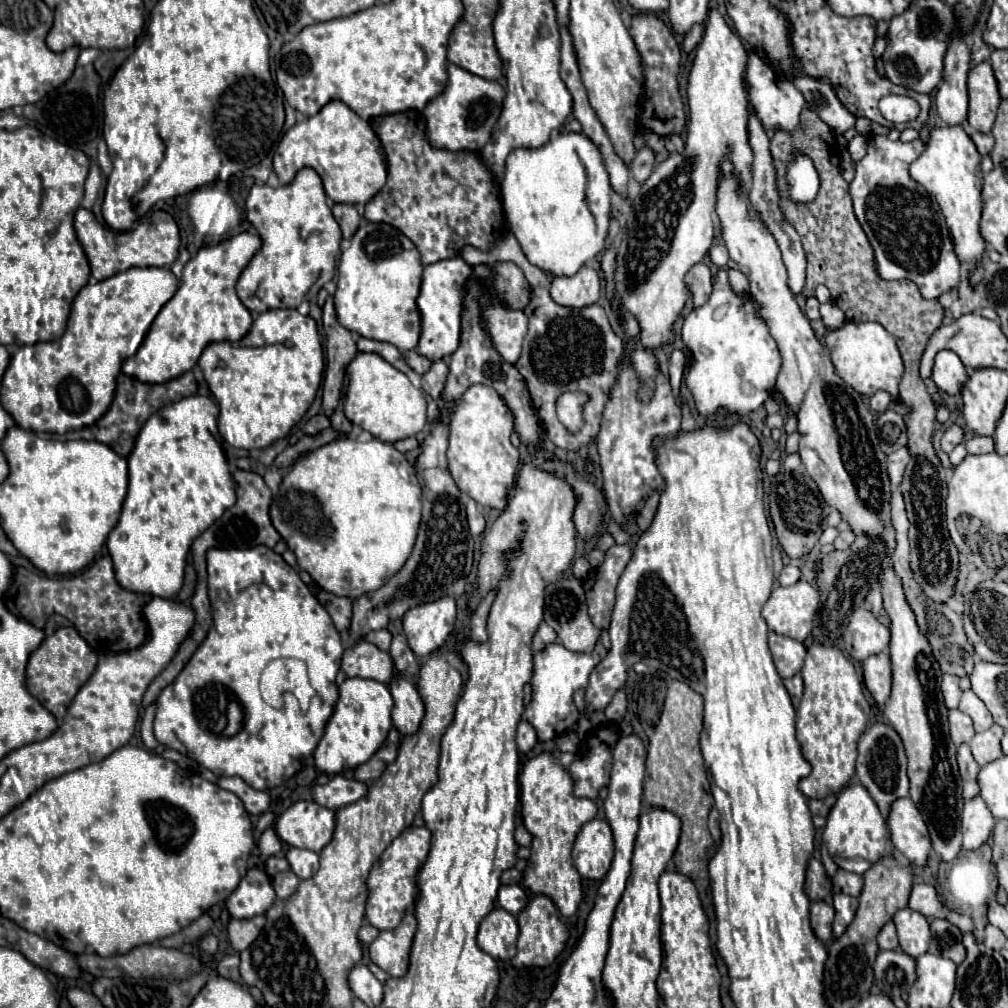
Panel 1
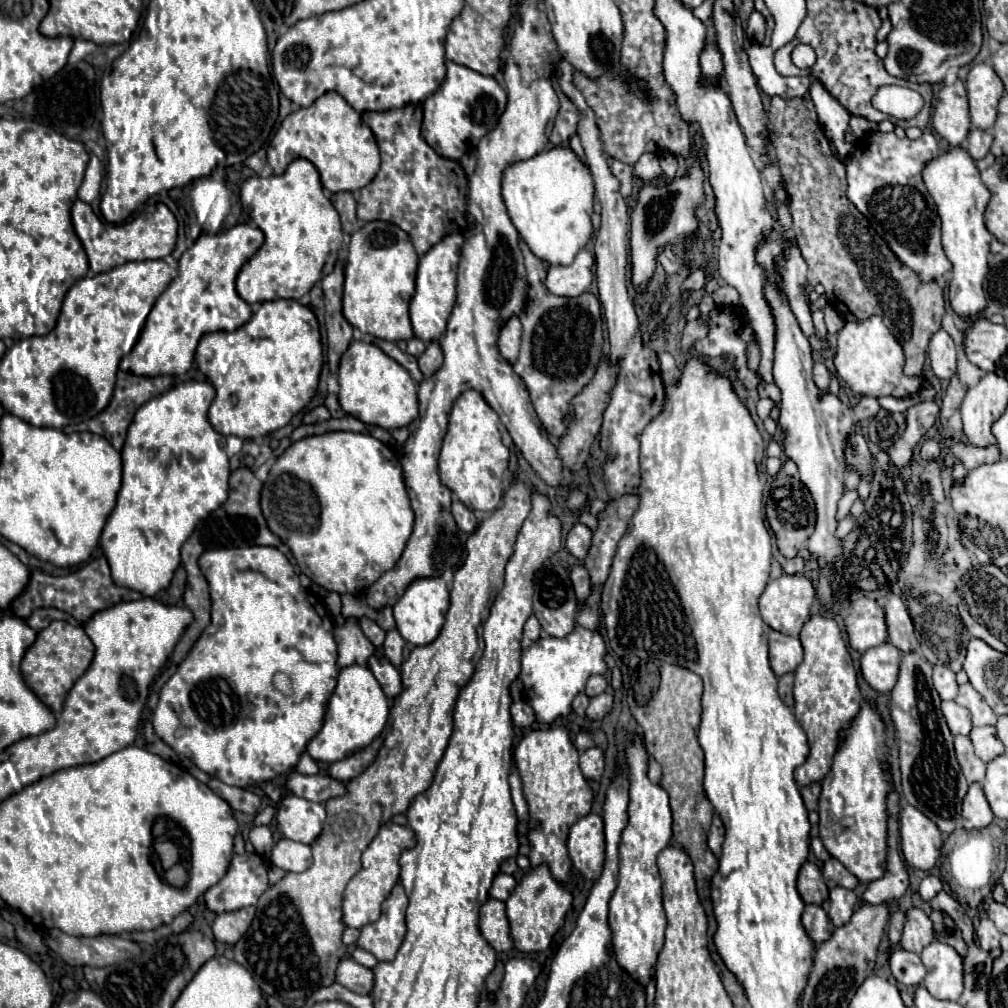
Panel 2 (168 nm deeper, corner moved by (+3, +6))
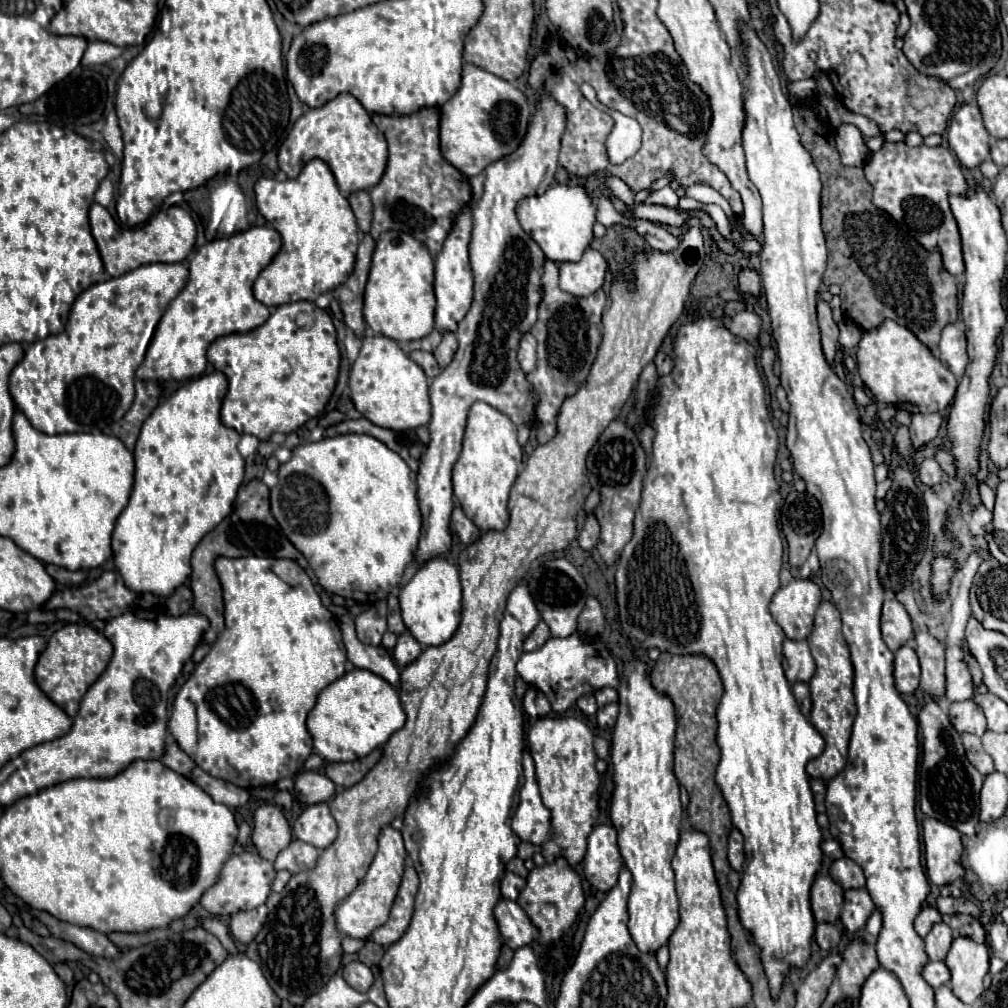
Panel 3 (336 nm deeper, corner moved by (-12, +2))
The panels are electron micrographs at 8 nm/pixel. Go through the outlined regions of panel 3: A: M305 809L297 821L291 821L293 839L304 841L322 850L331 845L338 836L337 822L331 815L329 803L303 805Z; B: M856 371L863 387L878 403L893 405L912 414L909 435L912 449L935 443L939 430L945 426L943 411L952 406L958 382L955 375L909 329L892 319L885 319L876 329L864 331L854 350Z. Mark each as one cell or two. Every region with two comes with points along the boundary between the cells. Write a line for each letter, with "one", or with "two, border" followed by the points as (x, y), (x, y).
A: one
B: two, border (912, 414), (914, 412), (934, 411), (938, 411), (941, 414)

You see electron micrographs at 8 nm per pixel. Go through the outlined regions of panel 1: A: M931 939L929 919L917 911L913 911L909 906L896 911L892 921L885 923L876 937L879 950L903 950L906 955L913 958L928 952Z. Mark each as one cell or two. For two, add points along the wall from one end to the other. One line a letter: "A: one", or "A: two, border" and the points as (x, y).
A: two, border (892, 921), (897, 935), (900, 949)

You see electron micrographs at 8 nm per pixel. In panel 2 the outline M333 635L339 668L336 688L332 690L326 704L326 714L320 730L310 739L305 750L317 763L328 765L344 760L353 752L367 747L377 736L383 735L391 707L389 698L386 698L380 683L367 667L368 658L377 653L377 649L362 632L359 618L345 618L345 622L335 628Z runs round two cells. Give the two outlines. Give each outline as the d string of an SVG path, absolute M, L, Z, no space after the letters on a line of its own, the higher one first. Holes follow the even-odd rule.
M345 618L345 622L335 628L333 635L337 646L338 668L357 664L367 666L368 658L377 653L374 644L362 632L359 618Z
M357 664L339 668L336 688L332 690L332 695L330 695L328 703L326 704L326 714L324 715L320 730L310 739L305 752L308 752L308 755L310 755L314 761L317 761L317 763L329 765L335 761L344 760L353 754L353 752L367 747L377 736L383 735L385 725L387 721L389 721L390 707L389 698L386 698L386 694L382 691L380 683L378 683L376 677L374 677L374 674L367 666Z

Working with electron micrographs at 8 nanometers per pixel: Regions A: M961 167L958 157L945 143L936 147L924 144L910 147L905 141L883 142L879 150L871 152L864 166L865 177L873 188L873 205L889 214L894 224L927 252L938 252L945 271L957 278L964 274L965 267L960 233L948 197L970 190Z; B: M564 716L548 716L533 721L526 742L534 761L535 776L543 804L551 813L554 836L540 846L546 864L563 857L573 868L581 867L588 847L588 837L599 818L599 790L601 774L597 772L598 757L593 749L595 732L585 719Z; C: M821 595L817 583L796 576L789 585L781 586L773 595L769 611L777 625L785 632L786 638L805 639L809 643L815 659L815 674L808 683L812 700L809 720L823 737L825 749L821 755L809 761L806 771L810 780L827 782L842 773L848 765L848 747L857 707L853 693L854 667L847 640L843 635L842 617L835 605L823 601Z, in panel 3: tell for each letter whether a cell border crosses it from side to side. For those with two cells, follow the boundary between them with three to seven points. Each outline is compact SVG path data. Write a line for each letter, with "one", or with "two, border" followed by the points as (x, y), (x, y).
A: one
B: one
C: two, border (822, 600), (816, 608), (813, 625), (806, 640)

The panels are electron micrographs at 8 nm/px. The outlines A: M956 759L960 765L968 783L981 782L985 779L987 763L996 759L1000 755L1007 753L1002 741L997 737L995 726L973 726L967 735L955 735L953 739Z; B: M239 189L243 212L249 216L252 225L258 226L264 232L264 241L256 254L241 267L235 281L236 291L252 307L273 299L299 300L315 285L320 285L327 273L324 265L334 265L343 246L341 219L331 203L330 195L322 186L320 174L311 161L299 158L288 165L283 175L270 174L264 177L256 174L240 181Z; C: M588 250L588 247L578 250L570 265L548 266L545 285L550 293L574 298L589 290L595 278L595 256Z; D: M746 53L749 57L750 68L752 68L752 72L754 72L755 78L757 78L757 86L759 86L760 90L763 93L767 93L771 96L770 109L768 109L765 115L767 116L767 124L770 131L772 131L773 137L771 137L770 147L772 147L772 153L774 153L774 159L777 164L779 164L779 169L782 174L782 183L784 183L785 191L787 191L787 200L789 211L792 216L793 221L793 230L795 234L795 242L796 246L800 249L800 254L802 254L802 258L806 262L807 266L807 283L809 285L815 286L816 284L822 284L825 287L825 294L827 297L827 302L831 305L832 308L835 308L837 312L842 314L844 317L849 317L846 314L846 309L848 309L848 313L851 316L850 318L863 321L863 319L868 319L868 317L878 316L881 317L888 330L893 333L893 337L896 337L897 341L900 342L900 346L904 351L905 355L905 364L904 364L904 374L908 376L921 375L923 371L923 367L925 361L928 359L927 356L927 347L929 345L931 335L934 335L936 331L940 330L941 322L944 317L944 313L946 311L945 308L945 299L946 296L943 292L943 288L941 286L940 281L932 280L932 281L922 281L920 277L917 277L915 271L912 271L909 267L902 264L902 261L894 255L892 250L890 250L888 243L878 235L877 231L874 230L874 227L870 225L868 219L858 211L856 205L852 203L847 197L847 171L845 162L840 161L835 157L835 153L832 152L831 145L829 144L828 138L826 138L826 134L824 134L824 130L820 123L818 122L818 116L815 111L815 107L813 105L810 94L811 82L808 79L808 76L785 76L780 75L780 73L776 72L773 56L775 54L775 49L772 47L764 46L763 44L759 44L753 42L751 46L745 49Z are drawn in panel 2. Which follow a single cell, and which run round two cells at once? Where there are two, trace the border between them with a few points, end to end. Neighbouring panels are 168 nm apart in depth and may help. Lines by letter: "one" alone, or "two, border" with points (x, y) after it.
A: two, border (969, 735), (974, 752), (986, 764)
B: one
C: one
D: two, border (808, 94), (790, 98), (784, 98), (779, 95), (771, 96)

